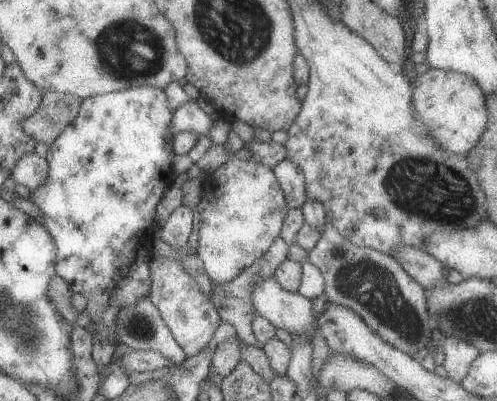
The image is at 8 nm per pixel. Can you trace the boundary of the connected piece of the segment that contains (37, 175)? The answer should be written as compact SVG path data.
M26 154L18 166L13 170L14 179L25 186L28 186L31 191L38 190L40 186L44 186L50 178L51 166L47 158L42 158L40 154Z

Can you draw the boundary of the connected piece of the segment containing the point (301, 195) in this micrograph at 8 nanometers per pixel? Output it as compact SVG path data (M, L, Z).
M288 158L280 161L280 164L277 164L273 170L284 191L289 208L302 209L308 200L302 170Z

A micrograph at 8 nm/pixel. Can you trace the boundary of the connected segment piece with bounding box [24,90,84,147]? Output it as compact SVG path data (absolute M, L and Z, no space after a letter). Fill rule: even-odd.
M47 90L36 116L24 120L24 130L51 147L80 116L83 102L78 95Z

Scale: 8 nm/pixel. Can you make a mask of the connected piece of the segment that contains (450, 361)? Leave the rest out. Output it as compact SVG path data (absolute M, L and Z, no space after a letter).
M446 335L443 341L443 354L445 355L443 366L448 373L448 378L461 383L481 351L455 335Z

